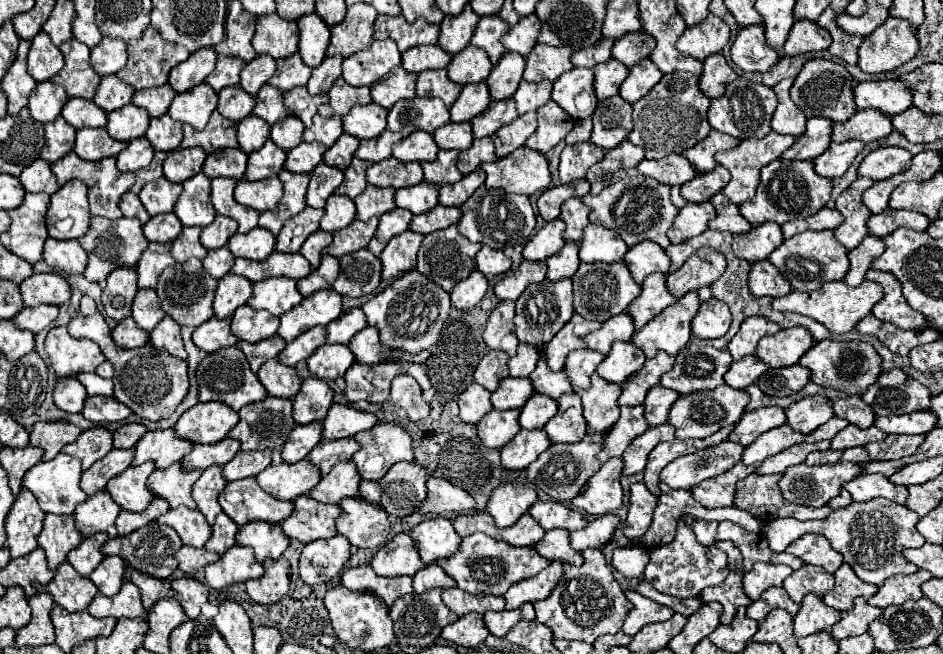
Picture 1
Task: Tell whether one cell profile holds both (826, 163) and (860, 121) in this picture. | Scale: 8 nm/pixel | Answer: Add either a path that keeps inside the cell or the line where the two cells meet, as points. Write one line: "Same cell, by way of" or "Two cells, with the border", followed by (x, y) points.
Two cells, with the border (832, 142), (841, 143), (855, 139), (864, 142), (866, 145)

